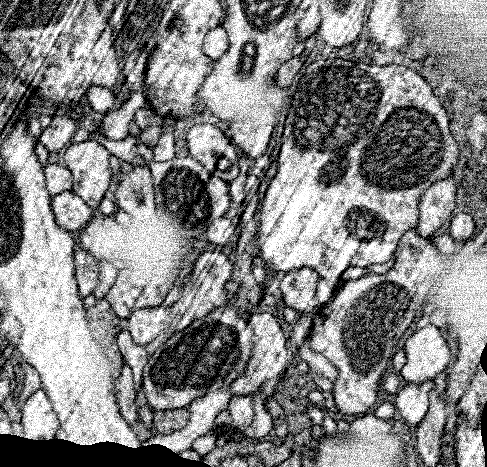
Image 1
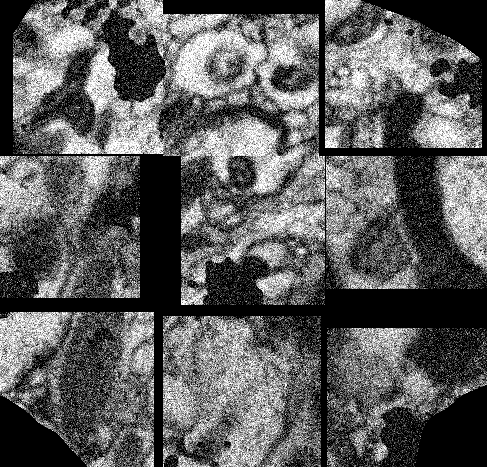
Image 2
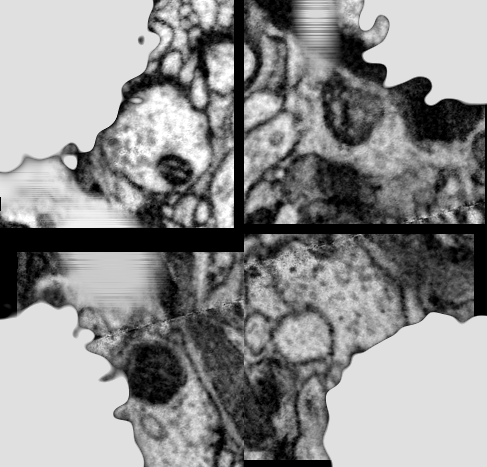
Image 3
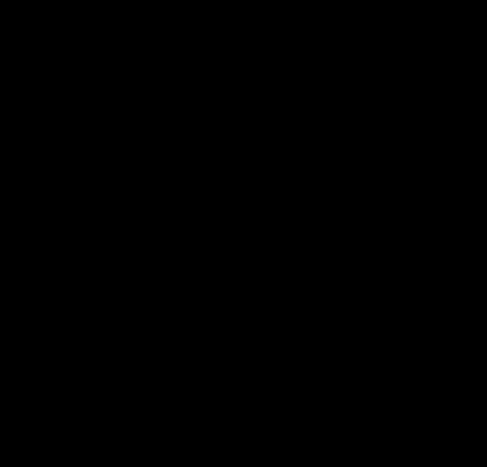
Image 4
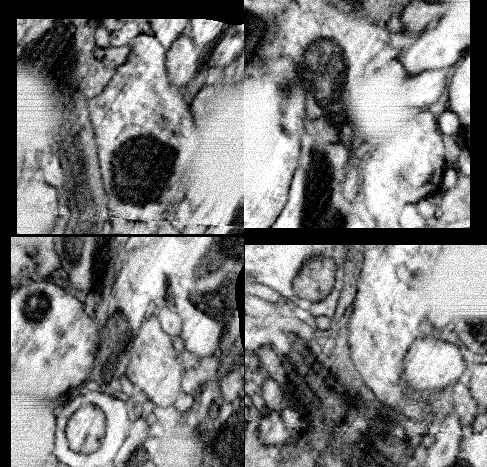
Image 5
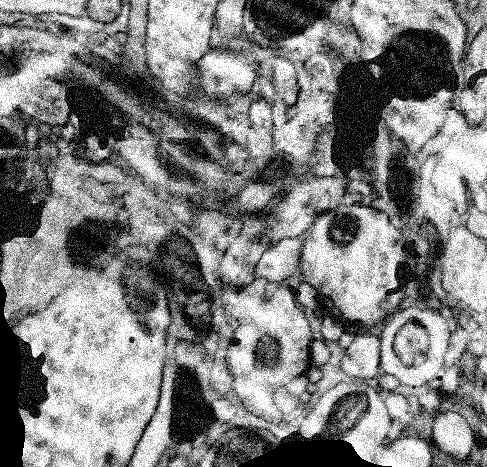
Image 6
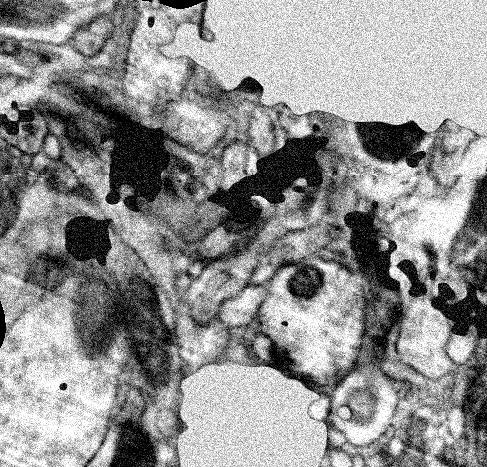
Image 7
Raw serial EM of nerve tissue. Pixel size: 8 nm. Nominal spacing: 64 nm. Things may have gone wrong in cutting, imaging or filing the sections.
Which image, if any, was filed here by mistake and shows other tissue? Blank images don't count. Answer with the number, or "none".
1

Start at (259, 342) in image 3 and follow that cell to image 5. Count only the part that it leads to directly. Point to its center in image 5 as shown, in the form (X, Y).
(482, 380)

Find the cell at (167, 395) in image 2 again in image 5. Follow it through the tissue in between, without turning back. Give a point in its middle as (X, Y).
(431, 365)

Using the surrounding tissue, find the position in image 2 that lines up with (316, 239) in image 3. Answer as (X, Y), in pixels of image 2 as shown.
(265, 339)

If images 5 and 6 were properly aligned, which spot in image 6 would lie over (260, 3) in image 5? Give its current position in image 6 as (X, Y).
(99, 208)

